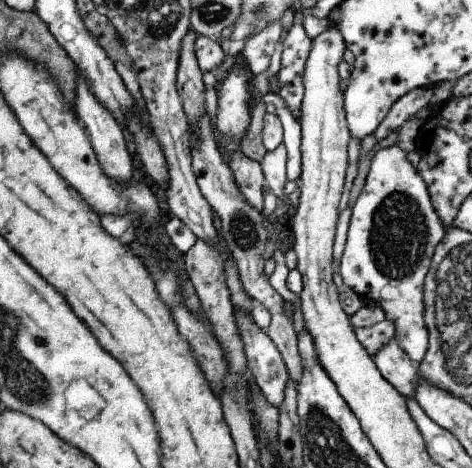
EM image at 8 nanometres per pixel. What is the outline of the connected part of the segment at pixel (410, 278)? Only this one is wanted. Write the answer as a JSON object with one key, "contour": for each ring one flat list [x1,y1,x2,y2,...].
{"contour":[[394,145,376,152,363,191,356,200,347,232,339,274,367,304,377,303,394,323,399,347,419,364,426,354,429,334,423,319,424,283,435,248,446,234,434,210,426,183,410,164,402,148]]}

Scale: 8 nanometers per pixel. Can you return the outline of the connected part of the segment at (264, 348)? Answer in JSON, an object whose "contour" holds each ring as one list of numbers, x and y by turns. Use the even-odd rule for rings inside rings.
{"contour":[[236,308,235,311,243,342,246,345,250,373,257,376,259,385,268,400,274,406,282,408,291,379,284,355,272,340,268,330,260,328,248,311,238,311]]}

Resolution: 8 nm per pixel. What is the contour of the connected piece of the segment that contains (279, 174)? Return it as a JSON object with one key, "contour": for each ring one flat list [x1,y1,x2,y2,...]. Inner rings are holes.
{"contour":[[282,141,281,144,266,154,262,161,267,182,272,190,284,200,288,206,292,206,289,196,286,194,288,182,288,148]]}

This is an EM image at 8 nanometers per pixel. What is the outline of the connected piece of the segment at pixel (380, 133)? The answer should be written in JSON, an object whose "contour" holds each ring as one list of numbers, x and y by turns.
{"contour":[[433,87,414,89,399,98,388,111,386,118,373,132,378,142,386,138,394,130,398,130,404,122,433,102]]}

